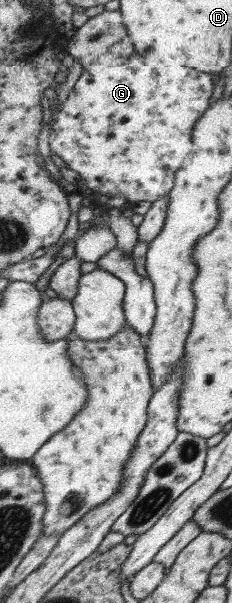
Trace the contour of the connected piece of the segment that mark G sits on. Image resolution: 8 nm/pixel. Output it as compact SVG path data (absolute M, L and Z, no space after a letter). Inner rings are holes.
M105 53L97 57L86 69L83 70L75 86L70 89L68 97L55 116L49 135L49 147L54 155L58 155L68 165L68 168L78 172L80 179L76 184L79 191L93 201L104 203L110 208L123 209L133 207L140 201L156 201L169 193L173 188L175 173L180 169L184 158L190 153L192 147L192 130L200 116L207 110L208 101L214 91L212 76L216 73L200 73L200 69L192 69L192 65L184 65L184 69L168 69L164 61L156 61L156 57L140 57L140 53L131 53L130 56L117 56L114 53Z

